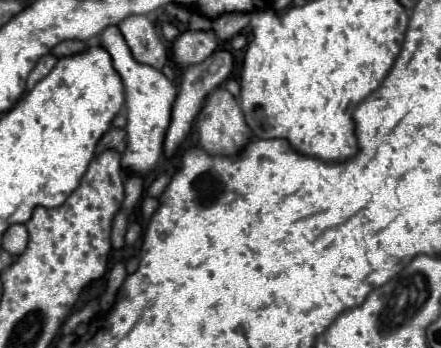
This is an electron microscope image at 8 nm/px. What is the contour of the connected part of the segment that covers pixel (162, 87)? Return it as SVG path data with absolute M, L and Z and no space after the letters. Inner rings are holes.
M107 26L99 34L99 46L105 48L113 60L113 68L119 72L123 86L125 86L125 104L127 104L127 154L123 154L123 170L131 166L131 170L139 170L139 174L145 174L147 170L153 170L163 154L163 136L167 132L169 120L171 120L171 106L175 100L175 86L153 66L143 66L141 62L135 62L127 42L123 42L123 34L117 26Z

